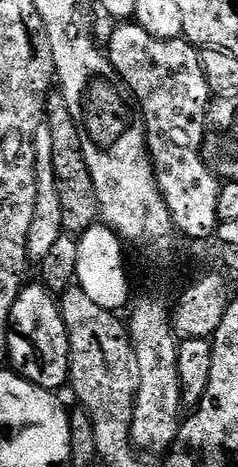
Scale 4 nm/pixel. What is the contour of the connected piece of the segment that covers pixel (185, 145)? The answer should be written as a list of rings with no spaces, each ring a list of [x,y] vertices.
[[[121,24],[109,38],[107,57],[113,65],[113,74],[127,87],[128,93],[141,104],[141,119],[146,131],[146,151],[156,161],[165,158],[165,166],[181,166],[181,154],[197,154],[201,137],[205,134],[205,114],[211,101],[210,88],[199,66],[198,47],[186,42],[184,37],[171,40],[152,38],[141,26]]]

